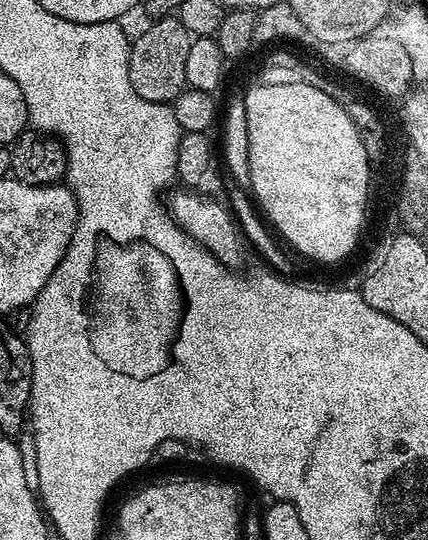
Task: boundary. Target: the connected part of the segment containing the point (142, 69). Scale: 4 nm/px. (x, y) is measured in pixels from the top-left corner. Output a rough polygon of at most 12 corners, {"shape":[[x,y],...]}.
{"shape":[[152,20],[129,48],[133,91],[172,104],[186,90],[194,36]]}

